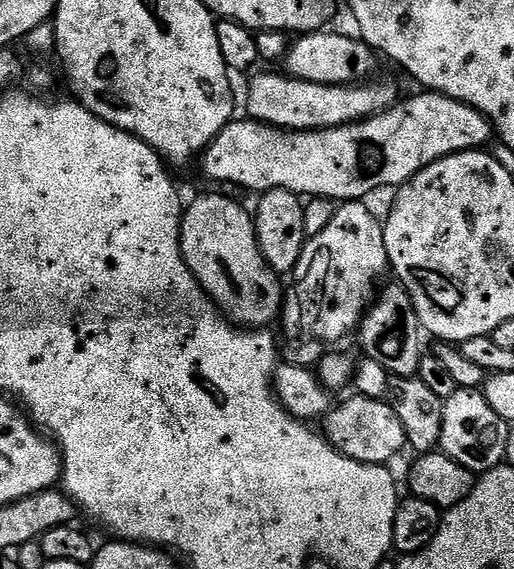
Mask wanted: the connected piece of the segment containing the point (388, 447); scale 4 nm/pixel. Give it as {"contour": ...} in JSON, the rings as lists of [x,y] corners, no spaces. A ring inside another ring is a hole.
{"contour":[[[352,394],[349,400],[344,400],[341,404],[339,401],[339,403],[323,416],[322,425],[323,424],[323,436],[325,436],[339,452],[363,464],[382,464],[386,466],[390,462],[390,458],[393,458],[394,454],[398,454],[399,451],[402,451],[408,442],[406,430],[402,430],[402,422],[398,419],[398,414],[394,414],[392,405],[388,403],[387,399],[375,400],[374,398],[366,398],[359,394]]]}

